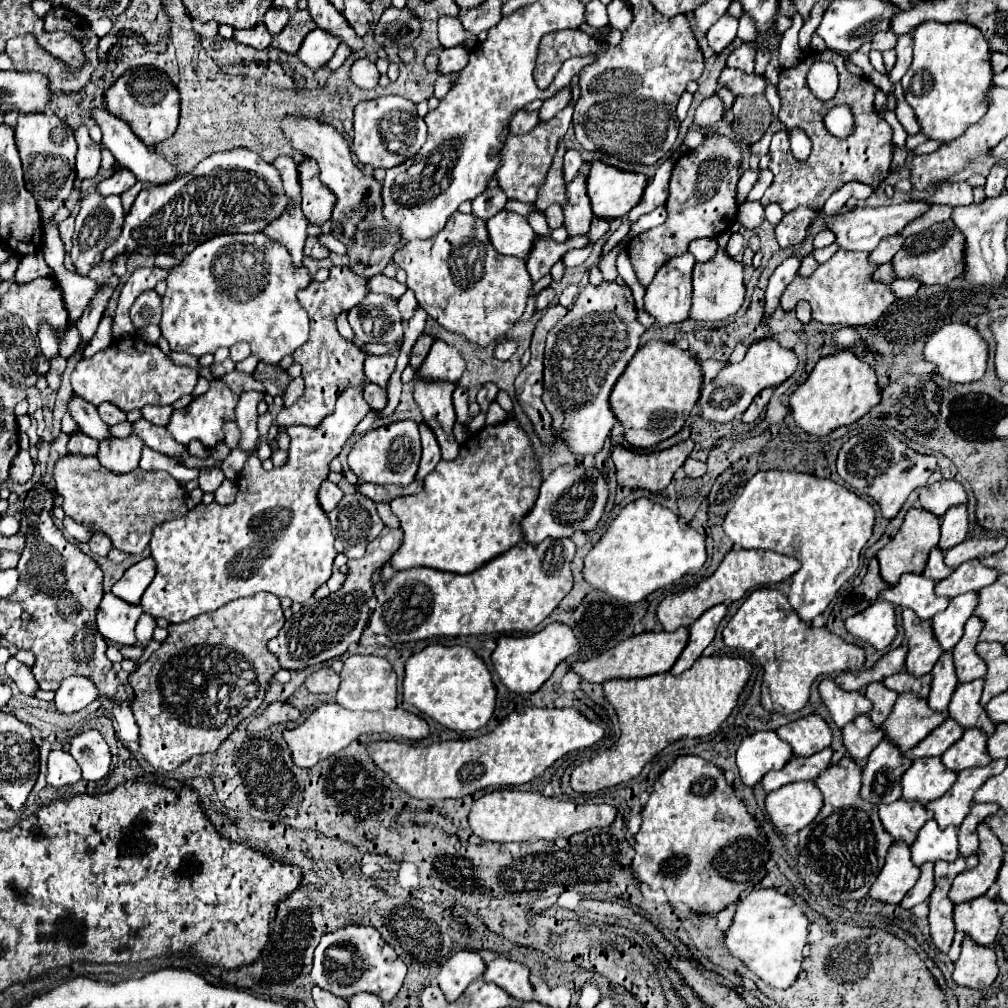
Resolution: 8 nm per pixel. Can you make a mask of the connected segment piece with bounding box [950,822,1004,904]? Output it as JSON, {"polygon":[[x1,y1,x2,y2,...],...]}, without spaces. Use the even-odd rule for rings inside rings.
{"polygon":[[984,822,978,824,978,834,980,834,978,866,960,872,960,876,952,880,950,900,954,904,986,894,986,890,996,882,998,870,1002,866,1004,846,1000,844,998,836]]}

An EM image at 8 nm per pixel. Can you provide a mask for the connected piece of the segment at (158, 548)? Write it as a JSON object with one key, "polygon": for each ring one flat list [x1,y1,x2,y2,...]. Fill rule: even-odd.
{"polygon":[[346,388,338,396,338,404,332,416,324,418,320,426,294,426,292,442,288,450,288,464,266,472,258,456,250,456,240,474,240,490,232,504,220,506,216,502,204,506,198,504,184,518,176,518,160,524,150,540,150,552,156,560,156,576,142,596,142,608,154,618,164,618,170,624,186,622,204,612,214,612,224,604,254,596,258,592,270,592,278,598,290,598,304,604,316,588,328,582,336,558,334,534,330,520,316,502,316,492,328,476,328,464,336,458,352,436,358,422,370,412,368,402,362,398,362,388]]}

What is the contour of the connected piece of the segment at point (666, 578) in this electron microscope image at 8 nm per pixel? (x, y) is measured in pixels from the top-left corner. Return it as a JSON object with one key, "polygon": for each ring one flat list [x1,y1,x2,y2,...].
{"polygon":[[640,498,622,508,620,516,610,524,600,542,588,552,584,560,584,580,610,594,614,600,634,604,654,590,682,578,686,572,698,572,704,562,704,536,692,526,682,524,672,510,650,498]]}

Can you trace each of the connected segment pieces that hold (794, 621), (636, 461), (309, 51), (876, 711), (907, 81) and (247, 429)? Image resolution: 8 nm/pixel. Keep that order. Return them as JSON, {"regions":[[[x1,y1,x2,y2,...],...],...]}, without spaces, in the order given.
{"regions":[[[758,588,754,590,746,602,740,606,740,610,734,614,734,618,728,622,728,626,722,632,724,644,726,646,738,646,742,650,748,650,758,658,758,662,764,668,764,682,762,682,762,704,770,712,778,714,794,714,802,710,808,700,810,700,810,686,814,680,822,674,832,674,832,672,858,672,864,664,864,648,856,644,844,642,840,636,832,634,828,628,810,628,806,622,792,612,792,606,788,604,788,598,774,588]],[[684,440,662,452,632,452,624,446,616,446,612,460,616,466,616,478,620,486,642,488,648,492,660,492,670,482,674,472,684,464,694,448,692,440]],[[316,28,302,42,302,46,298,50,298,58,310,68,320,68,332,58,338,44,340,44,340,40,336,40,336,36,324,32,322,28]],[[884,682,880,684,868,684,866,688,866,696,874,702,874,708,870,712,870,718,874,724,884,724,884,720,888,718,888,714,892,712,892,704,898,698,898,692,892,692,888,688,884,688]],[[928,20,914,30,914,60,902,78,906,102,914,108,922,134,932,140,950,142,978,122,988,108,988,88,992,88,990,48,984,34,970,24,940,24]],[[250,390,250,392,244,392,240,396,240,402,236,406,236,424,242,432,242,440,240,440,242,450,248,450,256,444,256,438,258,438,258,428,256,428,258,412,256,412,256,406,258,406,260,400,264,400,264,394]]]}

